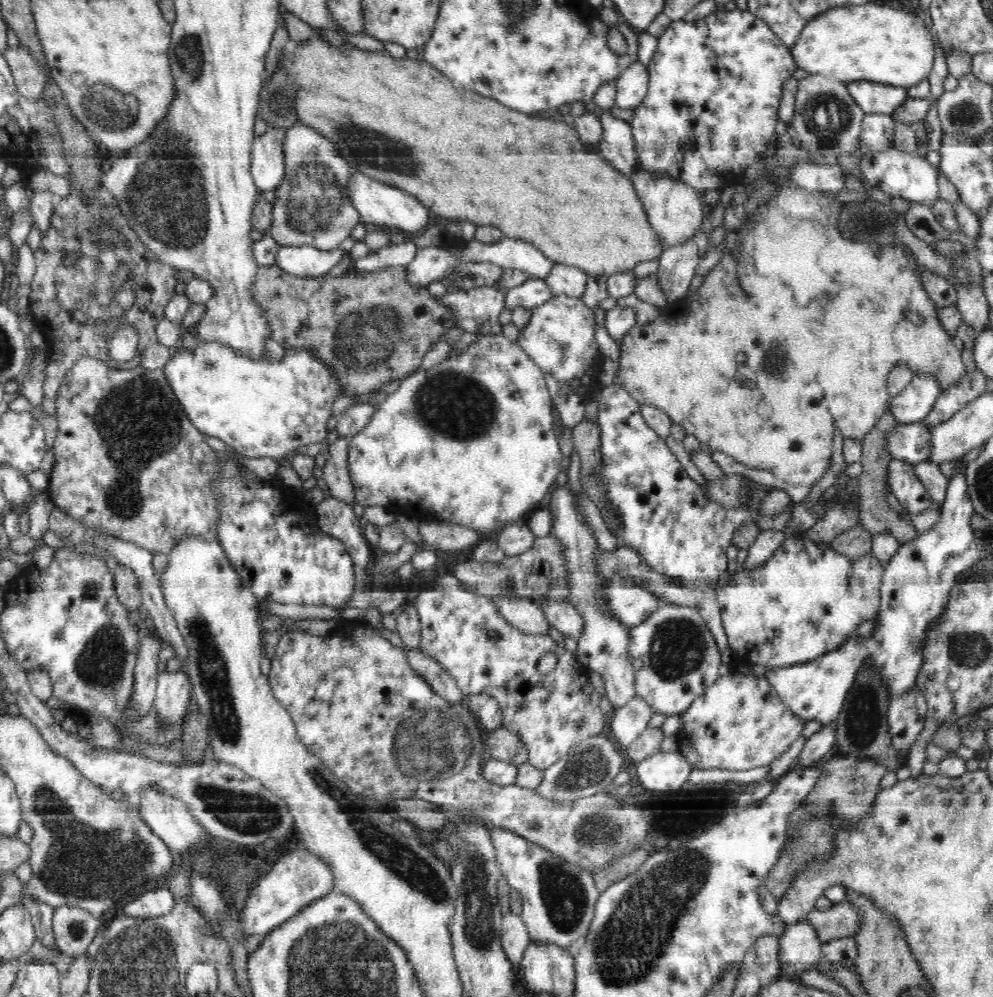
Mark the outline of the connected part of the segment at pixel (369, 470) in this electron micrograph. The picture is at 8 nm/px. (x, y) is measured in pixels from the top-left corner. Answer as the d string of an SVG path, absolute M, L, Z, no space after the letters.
M503 334L477 335L476 340L463 349L461 354L448 357L430 370L418 370L404 376L400 386L392 394L388 394L386 400L377 404L370 422L351 438L348 448L349 472L353 481L355 500L364 508L379 506L395 514L400 514L404 510L402 506L429 508L441 522L467 527L478 533L502 529L502 526L516 523L520 518L524 520L537 510L536 504L540 504L542 496L546 496L550 490L554 478L563 470L562 460L565 456L559 449L560 444L554 433L551 405L552 398L543 372L517 342L510 341Z

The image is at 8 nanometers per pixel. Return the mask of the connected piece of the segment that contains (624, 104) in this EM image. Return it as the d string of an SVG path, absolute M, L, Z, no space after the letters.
M640 60L620 78L618 78L615 94L615 104L620 108L630 108L634 110L641 104L649 86L649 74L647 66Z

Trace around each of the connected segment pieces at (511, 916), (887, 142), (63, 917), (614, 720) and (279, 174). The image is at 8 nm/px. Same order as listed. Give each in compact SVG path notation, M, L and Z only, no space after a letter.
M512 912L503 915L501 932L502 949L510 963L519 967L524 958L524 951L529 946L530 933L521 915Z
M864 113L860 141L870 151L882 152L894 147L895 122L892 116Z
M62 905L53 911L55 944L70 958L84 955L104 924L82 907Z
M632 698L620 709L613 709L607 722L607 728L612 730L612 736L628 747L636 742L638 735L650 724L652 718L650 706L639 698Z
M268 127L253 143L250 155L250 175L257 188L274 191L285 180L285 153L283 146L286 131Z

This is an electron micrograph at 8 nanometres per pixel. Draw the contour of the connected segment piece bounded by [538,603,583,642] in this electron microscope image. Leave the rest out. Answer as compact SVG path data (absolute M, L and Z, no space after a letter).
M541 603L538 606L542 608L549 624L558 629L562 635L570 636L577 642L582 634L583 621L580 617L581 612L576 610L575 606L568 603Z

